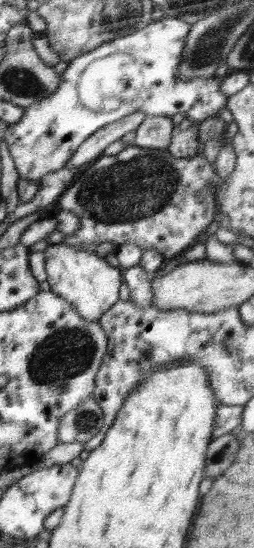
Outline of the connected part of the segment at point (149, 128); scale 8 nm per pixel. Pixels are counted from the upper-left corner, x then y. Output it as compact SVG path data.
M166 115L146 117L135 130L136 136L133 145L151 149L168 149L172 143L174 130L171 117Z

